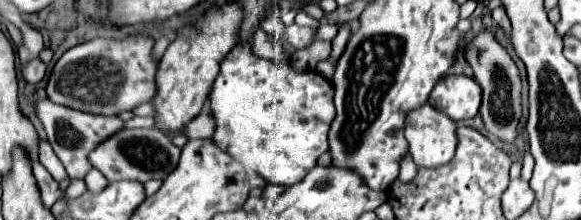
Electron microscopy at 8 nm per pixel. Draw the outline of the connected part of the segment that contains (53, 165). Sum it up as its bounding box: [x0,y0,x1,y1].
[38,139,68,183]

